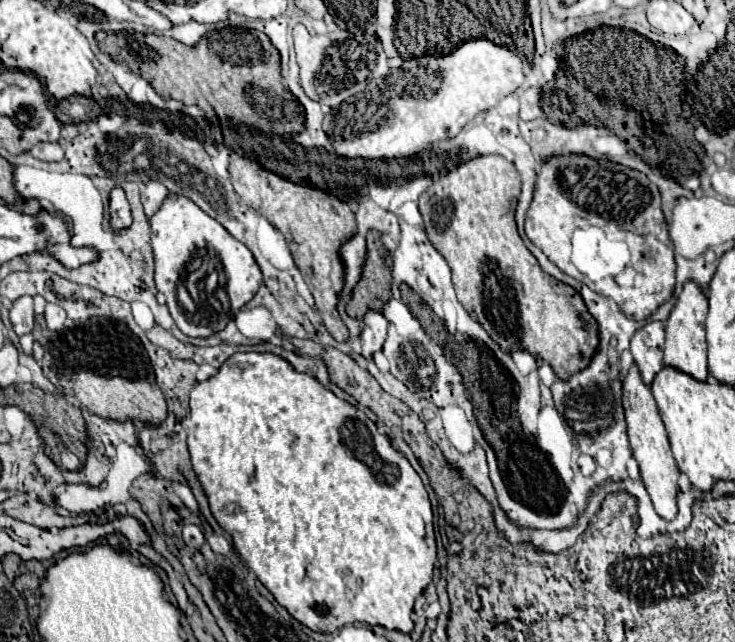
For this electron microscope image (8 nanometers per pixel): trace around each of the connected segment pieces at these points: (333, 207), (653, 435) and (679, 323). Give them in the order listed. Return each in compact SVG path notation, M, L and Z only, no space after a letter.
M238 154L230 156L230 176L232 176L234 190L242 198L242 202L246 206L252 206L258 214L262 214L270 224L274 224L282 232L282 236L290 246L294 262L300 268L316 300L316 308L324 320L326 330L332 334L334 340L346 342L348 328L344 326L336 310L338 294L344 288L342 258L338 256L338 248L342 248L342 244L350 240L350 236L354 236L356 218L352 208L346 202L340 202L338 198L326 194L324 190L316 190L310 186L300 186L290 180L284 180L264 170L260 164L252 162L246 156L238 156Z
M636 366L630 368L630 372L624 378L624 394L622 394L622 404L624 404L624 414L626 414L626 424L628 424L628 440L630 440L630 450L640 466L640 476L642 482L652 498L654 510L658 512L660 518L664 520L674 520L678 514L678 472L676 472L676 462L670 452L668 436L656 406L656 400L650 392L650 386L646 386L640 378L640 372Z
M688 282L678 296L678 302L670 314L670 318L664 324L666 330L666 344L664 344L664 364L670 368L676 368L684 374L690 374L692 378L704 382L708 378L706 368L706 340L704 340L704 320L708 314L708 300L702 292L702 288L694 282Z

